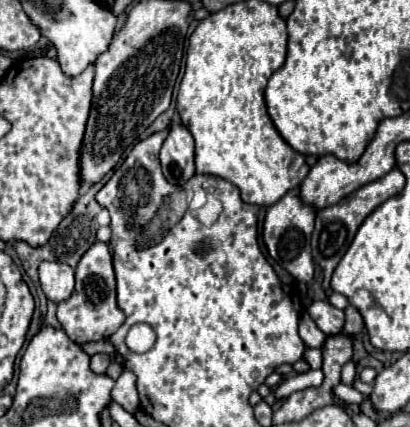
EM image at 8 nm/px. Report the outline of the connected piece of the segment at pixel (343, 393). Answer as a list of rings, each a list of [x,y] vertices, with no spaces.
[[[341,382],[337,388],[335,388],[335,396],[337,396],[339,400],[347,402],[347,404],[351,404],[351,402],[357,402],[357,404],[361,404],[361,402],[369,400],[369,396],[361,394],[361,392],[359,392],[359,390],[355,390],[353,386],[345,386],[343,382]]]

